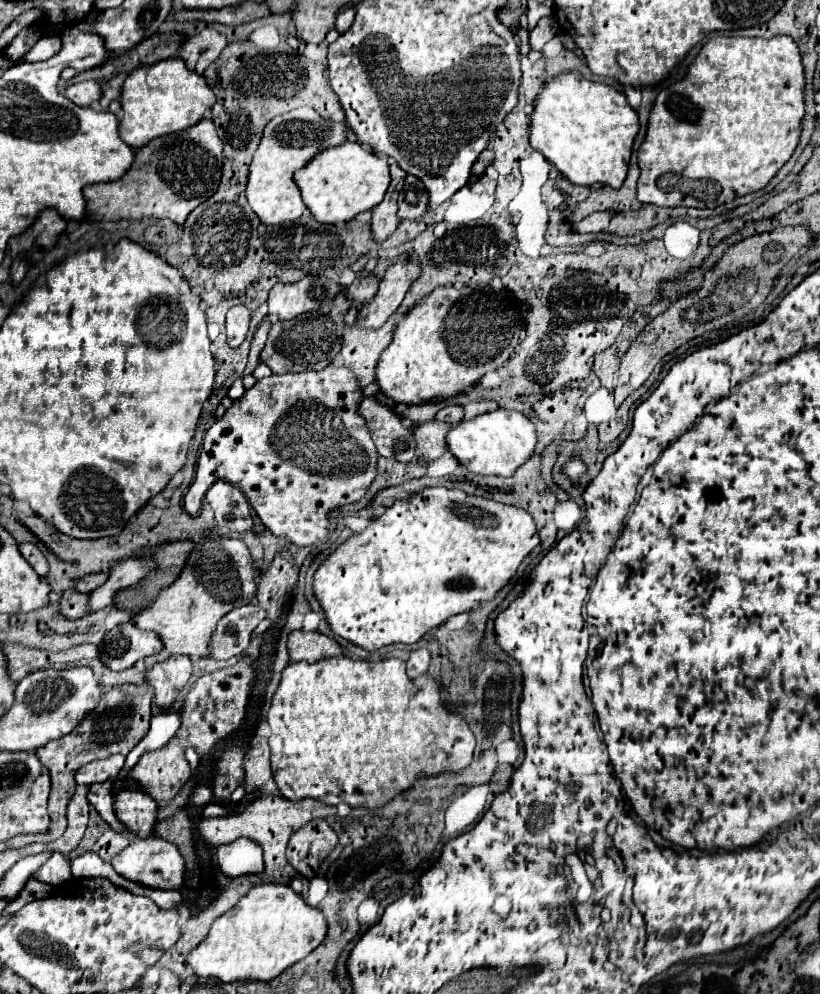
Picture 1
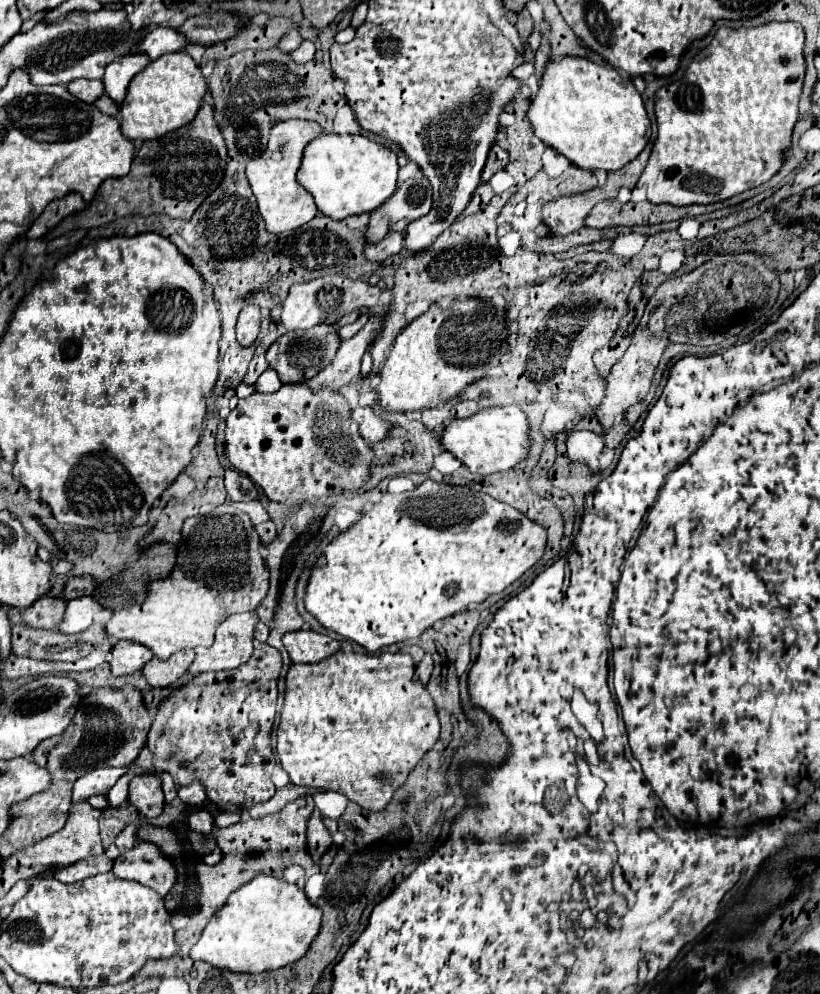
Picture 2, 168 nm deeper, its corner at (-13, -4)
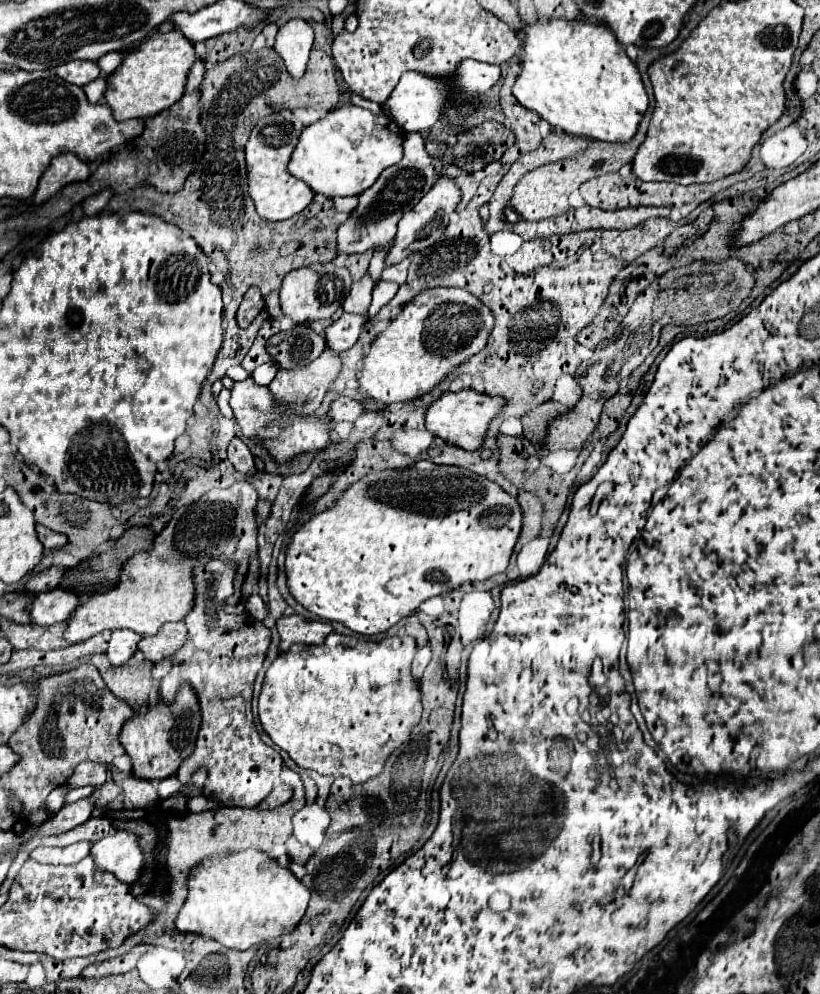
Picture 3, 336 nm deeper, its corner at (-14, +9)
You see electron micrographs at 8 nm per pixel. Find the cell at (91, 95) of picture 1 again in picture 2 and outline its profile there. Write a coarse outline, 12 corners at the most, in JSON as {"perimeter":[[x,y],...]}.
{"perimeter":[[73,80],[65,88],[93,104],[103,94],[101,80]]}

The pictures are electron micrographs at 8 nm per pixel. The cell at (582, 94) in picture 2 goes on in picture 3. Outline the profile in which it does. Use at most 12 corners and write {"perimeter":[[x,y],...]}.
{"perimeter":[[592,21],[524,25],[520,105],[568,135],[628,143],[636,65]]}

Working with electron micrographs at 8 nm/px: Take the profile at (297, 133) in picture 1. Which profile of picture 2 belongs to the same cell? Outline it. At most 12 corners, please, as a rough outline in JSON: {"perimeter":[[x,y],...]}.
{"perimeter":[[283,120],[247,164],[265,230],[295,232],[317,216],[295,180],[303,148],[321,134]]}

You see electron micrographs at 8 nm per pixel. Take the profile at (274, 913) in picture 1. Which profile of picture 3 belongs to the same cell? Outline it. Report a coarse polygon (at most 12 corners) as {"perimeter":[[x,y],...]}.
{"perimeter":[[256,849],[206,859],[178,931],[244,951],[292,933],[310,891]]}

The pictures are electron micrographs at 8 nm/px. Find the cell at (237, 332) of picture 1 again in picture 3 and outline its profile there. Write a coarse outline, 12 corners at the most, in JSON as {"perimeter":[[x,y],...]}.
{"perimeter":[[250,287],[240,303],[236,321],[242,329],[264,309],[258,287]]}

